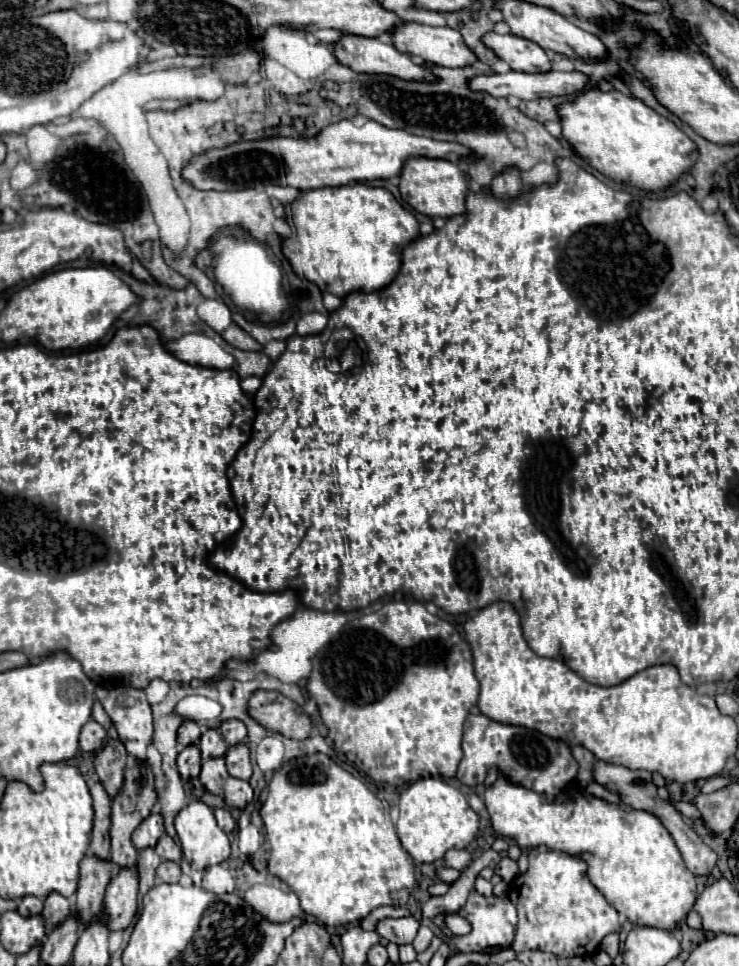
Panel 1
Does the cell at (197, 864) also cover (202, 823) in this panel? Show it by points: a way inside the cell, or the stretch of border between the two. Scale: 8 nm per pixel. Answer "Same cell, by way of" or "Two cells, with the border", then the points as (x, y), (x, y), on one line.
Same cell, by way of (200, 844)

